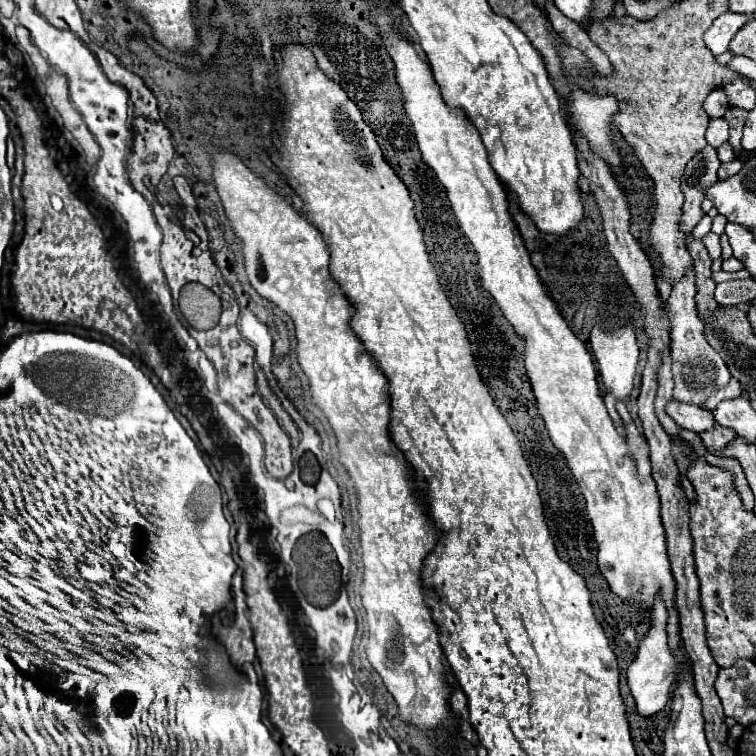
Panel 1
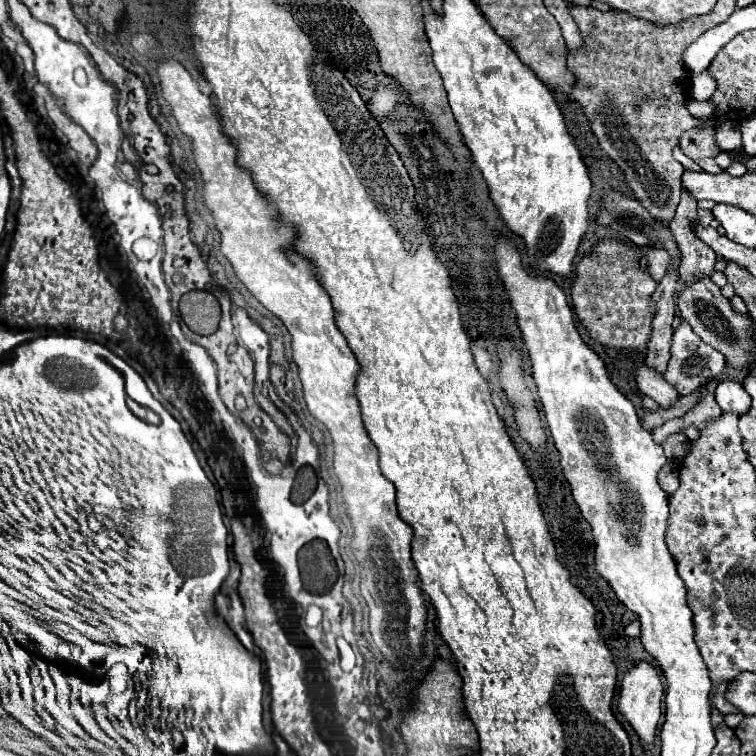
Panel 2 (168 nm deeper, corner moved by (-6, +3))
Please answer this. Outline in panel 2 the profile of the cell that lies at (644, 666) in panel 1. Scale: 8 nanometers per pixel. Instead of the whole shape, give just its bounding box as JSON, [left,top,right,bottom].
[618,662,664,752]

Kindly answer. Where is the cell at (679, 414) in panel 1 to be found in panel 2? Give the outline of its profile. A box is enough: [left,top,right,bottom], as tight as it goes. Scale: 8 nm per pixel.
[572,238,678,408]

